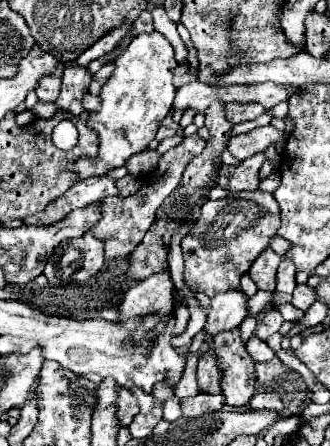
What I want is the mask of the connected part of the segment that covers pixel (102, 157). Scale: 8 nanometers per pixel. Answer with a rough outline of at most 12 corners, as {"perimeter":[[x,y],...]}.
{"perimeter":[[137,34],[115,60],[89,126],[99,156],[69,164],[103,176],[143,152],[171,110],[171,42]]}

